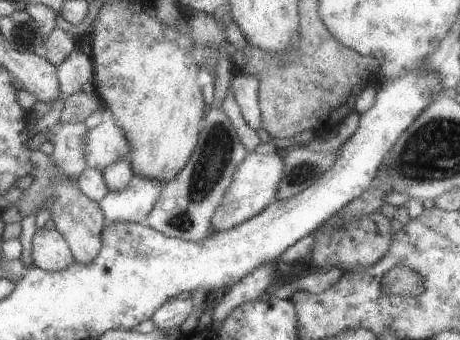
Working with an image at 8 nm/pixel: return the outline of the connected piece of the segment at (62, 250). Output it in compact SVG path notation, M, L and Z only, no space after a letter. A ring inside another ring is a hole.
M36 229L32 237L33 266L42 270L60 270L73 263L64 239L50 229Z

